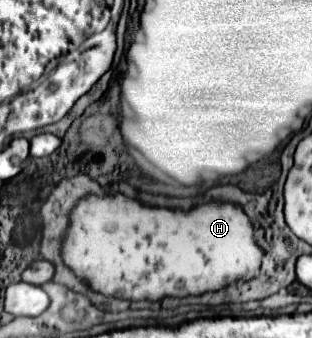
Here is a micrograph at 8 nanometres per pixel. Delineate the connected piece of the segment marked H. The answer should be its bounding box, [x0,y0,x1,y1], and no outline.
[63,196,261,300]

